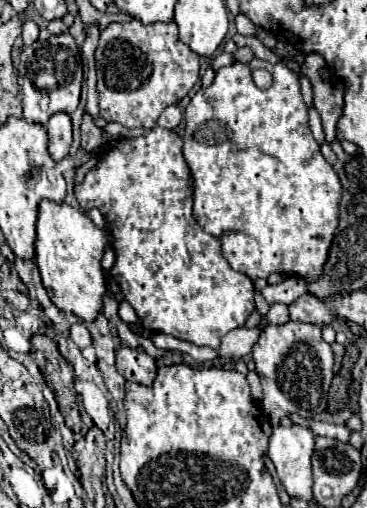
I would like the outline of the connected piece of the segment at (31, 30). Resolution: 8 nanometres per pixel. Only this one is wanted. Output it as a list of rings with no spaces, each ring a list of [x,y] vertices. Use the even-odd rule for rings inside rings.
[[[26,20],[22,24],[22,38],[24,38],[24,46],[30,46],[38,40],[38,34],[40,34],[40,26],[34,22],[34,20]]]

